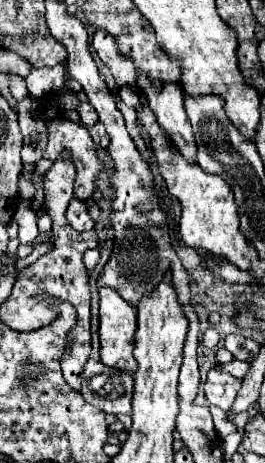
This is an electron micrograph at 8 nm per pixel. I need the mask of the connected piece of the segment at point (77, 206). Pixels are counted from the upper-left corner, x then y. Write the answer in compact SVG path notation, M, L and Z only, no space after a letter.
M78 199L70 201L68 211L66 211L66 219L76 231L90 231L94 227L94 219L90 217L86 203L78 201Z

